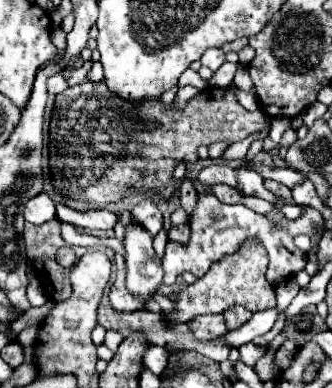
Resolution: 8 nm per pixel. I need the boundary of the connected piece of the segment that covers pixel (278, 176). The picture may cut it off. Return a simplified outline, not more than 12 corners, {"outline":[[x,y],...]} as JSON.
{"outline":[[251,165],[263,179],[275,179],[289,189],[307,177],[291,171],[265,165]]}

